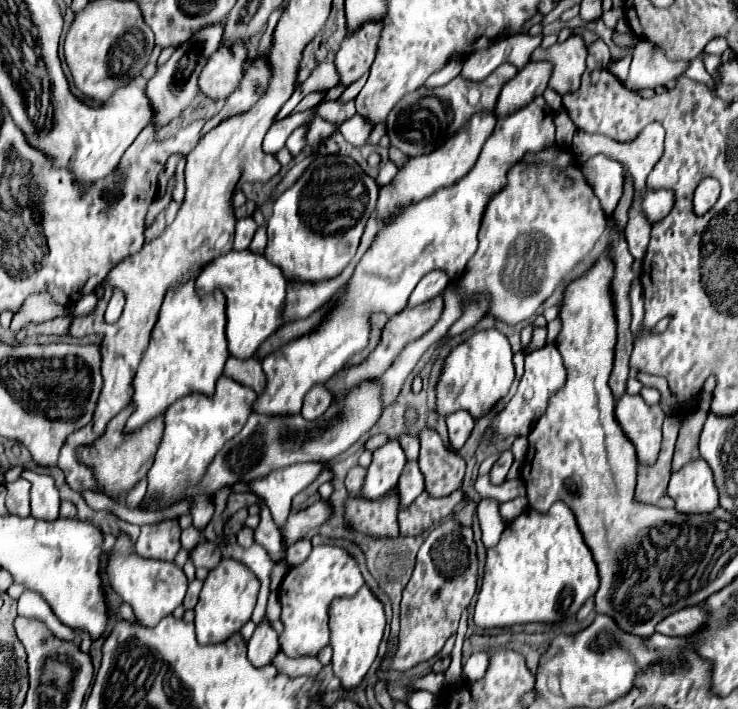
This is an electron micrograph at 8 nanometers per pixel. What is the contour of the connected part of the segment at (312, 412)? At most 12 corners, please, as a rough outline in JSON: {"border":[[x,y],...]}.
{"border":[[320,384],[314,386],[302,406],[306,420],[324,414],[332,394]]}

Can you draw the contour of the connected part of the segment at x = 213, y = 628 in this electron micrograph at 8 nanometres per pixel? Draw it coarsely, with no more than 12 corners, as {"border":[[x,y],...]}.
{"border":[[222,558],[194,608],[198,644],[224,642],[252,616],[260,582]]}

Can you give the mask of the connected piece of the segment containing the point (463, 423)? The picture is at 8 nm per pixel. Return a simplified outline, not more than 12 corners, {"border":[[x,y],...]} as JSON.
{"border":[[468,412],[446,418],[454,450],[468,440],[474,418]]}

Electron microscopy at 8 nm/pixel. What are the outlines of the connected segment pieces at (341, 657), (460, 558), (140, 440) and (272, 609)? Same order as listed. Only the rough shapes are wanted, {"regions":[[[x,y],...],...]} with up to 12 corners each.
{"regions":[[[364,584],[330,604],[334,674],[346,690],[378,654],[384,604]],[[472,528],[428,534],[382,668],[442,650],[474,596]],[[126,406],[78,460],[112,498],[146,478],[164,420],[124,436]],[[271,592],[266,616],[272,622],[279,620],[281,604],[278,592]]]}

